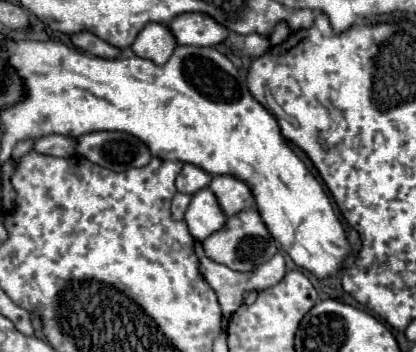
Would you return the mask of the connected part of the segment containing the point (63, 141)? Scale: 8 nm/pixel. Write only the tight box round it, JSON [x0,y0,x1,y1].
[34,136,74,156]

